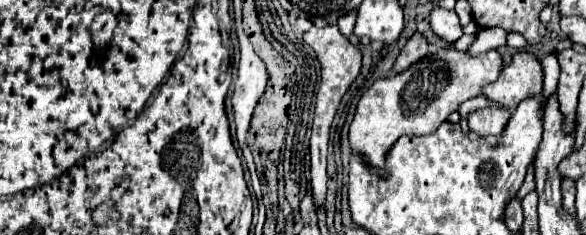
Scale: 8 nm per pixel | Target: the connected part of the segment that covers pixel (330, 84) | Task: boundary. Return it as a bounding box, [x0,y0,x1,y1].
[304,26,362,208]

